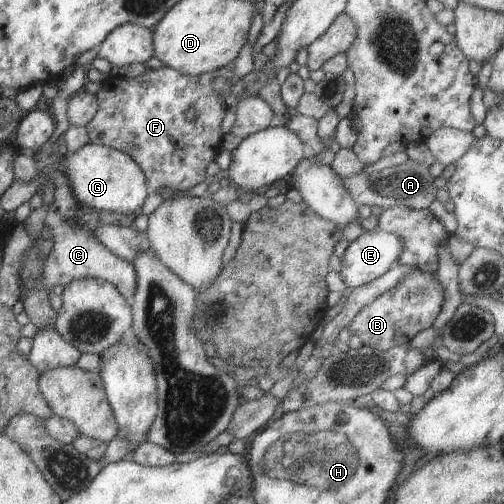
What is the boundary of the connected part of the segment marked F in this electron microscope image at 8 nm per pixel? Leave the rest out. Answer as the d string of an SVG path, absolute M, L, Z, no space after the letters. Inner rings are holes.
M232 63L204 74L181 74L179 70L162 65L157 70L147 70L141 76L125 78L119 75L109 75L102 80L102 86L94 94L98 110L86 125L89 141L95 145L107 146L127 154L143 172L146 187L149 192L170 188L174 192L185 191L203 182L205 169L216 154L221 150L220 144L224 133L221 127L226 114L223 98L213 90L213 82L220 78L229 84L236 79ZM192 108L195 116L191 120L185 118L185 111Z

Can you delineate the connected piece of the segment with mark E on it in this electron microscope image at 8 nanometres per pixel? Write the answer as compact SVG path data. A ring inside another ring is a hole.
M365 231L340 257L338 275L348 291L383 275L396 264L402 243L396 235L380 231Z

